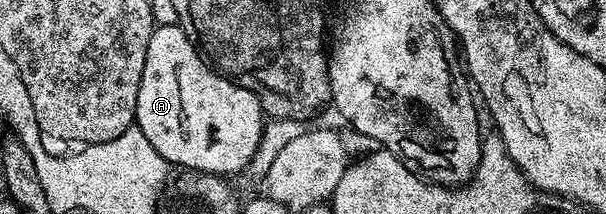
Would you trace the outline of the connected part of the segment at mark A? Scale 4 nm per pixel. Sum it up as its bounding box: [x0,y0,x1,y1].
[135,26,266,174]

